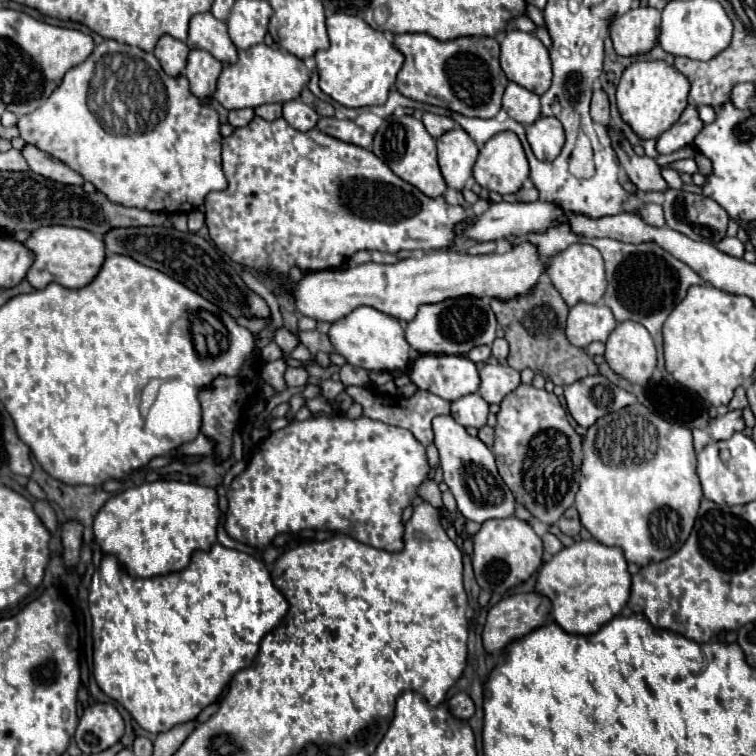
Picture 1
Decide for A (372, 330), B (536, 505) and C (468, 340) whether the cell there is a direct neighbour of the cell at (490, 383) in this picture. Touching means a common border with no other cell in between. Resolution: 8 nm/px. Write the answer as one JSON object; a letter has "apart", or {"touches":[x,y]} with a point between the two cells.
{"A":"apart","B":{"touches":[510,392]},"C":"apart"}

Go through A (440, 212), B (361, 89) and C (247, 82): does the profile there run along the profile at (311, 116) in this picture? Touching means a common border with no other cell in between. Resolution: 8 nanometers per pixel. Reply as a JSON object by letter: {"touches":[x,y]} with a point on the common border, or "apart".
{"A":{"touches":[296,128]},"B":"apart","C":{"touches":[291,99]}}

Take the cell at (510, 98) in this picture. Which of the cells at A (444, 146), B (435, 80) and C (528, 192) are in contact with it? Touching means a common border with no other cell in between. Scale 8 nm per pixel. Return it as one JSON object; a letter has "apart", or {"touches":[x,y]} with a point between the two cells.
{"A":"apart","B":{"touches":[502,95]},"C":"apart"}

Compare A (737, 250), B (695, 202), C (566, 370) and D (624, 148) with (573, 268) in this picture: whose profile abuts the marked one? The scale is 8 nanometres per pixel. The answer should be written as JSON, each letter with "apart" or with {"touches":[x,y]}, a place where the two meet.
{"A":"apart","B":"apart","C":{"touches":[557,289]},"D":"apart"}

